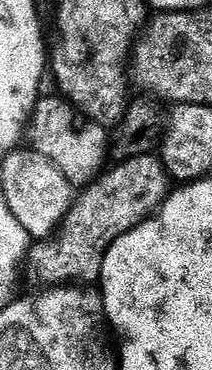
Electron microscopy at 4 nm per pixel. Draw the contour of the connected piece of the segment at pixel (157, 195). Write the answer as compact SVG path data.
M128 157L124 161L126 163L121 163L111 173L108 171L78 195L51 243L43 242L30 249L28 263L31 262L44 285L98 283L104 275L105 258L110 246L160 209L163 197L170 191L170 177L164 171L155 173L145 168L146 161L142 157Z

